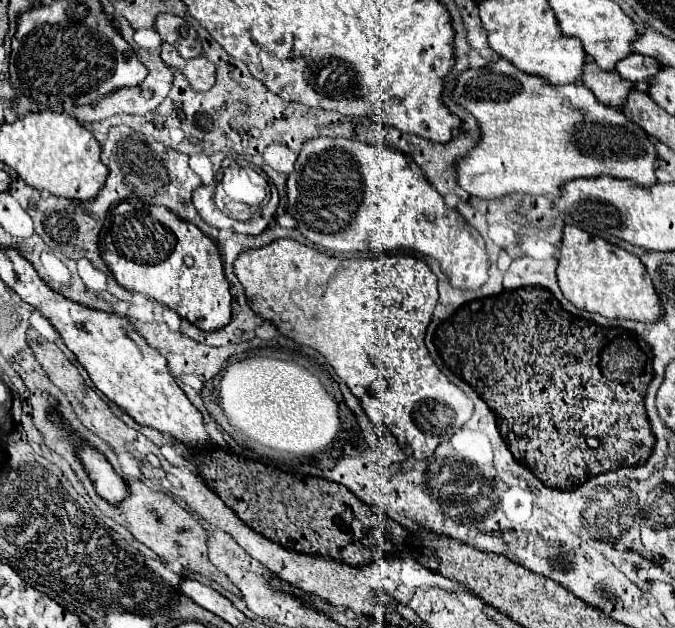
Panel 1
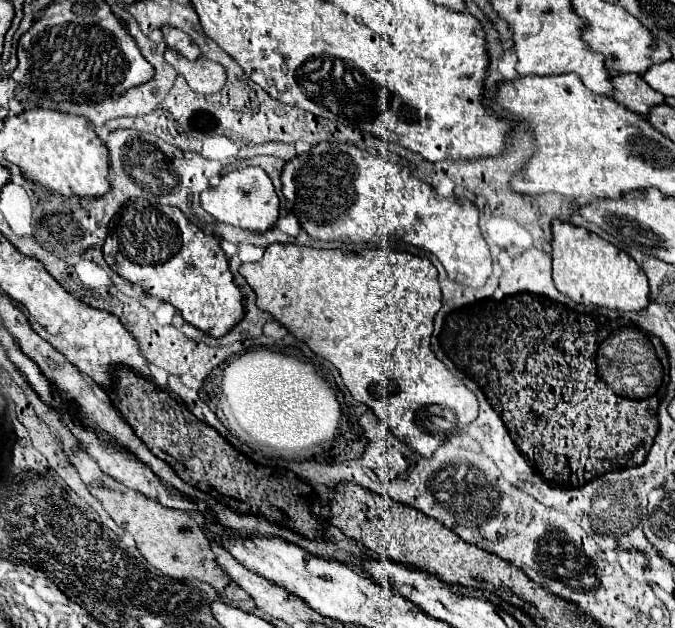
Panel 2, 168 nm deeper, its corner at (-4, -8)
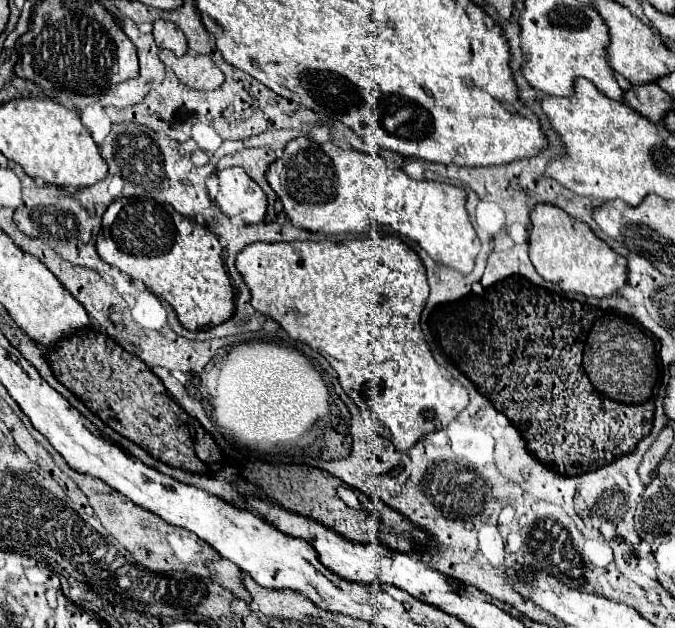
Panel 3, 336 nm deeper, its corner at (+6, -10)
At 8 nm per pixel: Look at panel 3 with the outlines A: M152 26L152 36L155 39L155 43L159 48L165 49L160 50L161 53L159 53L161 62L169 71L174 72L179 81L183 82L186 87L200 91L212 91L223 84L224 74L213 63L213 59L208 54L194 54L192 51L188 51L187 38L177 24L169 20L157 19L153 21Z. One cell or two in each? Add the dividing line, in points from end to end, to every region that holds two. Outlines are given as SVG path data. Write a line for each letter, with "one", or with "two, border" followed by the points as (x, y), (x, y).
A: two, border (165, 49), (170, 49), (177, 55), (188, 51)

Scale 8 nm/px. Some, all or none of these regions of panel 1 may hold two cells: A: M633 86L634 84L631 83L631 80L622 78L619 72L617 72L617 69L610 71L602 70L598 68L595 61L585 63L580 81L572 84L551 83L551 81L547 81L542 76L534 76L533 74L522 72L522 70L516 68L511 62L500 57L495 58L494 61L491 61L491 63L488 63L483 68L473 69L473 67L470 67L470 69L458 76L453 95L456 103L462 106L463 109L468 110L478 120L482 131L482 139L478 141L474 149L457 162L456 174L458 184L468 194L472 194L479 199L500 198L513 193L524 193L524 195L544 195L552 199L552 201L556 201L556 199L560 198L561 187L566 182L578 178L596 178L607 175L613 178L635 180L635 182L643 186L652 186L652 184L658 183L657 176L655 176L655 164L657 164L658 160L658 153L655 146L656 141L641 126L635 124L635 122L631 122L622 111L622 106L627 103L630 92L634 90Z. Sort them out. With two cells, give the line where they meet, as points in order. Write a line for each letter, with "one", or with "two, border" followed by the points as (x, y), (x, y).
A: two, border (579, 82), (582, 82), (601, 102), (621, 109)

